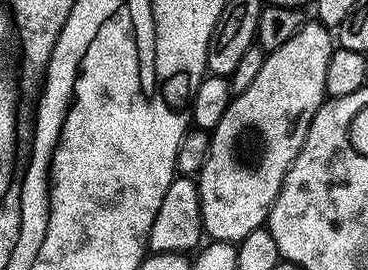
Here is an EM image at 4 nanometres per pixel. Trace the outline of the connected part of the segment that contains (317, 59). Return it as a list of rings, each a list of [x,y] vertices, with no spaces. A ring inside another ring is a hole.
[[[307,23],[291,43],[268,54],[263,71],[248,91],[236,94],[217,129],[211,133],[213,142],[207,163],[199,174],[201,210],[206,234],[214,242],[239,243],[251,231],[266,228],[273,204],[283,191],[283,183],[291,167],[299,159],[311,131],[311,123],[327,100],[327,63],[335,48],[335,37],[320,23]]]

